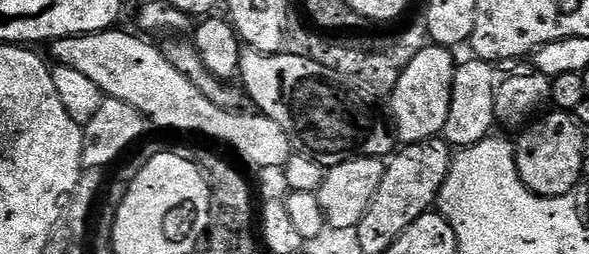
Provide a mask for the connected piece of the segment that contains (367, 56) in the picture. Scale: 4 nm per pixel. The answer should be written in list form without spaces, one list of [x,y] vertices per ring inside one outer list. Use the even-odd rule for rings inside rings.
[[[287,17],[281,53],[304,56],[304,60],[316,60],[316,64],[323,66],[326,71],[334,73],[335,70],[336,73],[342,74],[340,82],[347,90],[357,91],[359,95],[371,94],[372,97],[382,100],[389,99],[396,88],[396,80],[400,80],[404,68],[408,68],[412,56],[416,56],[416,52],[420,52],[428,44],[426,27],[422,24],[410,26],[403,34],[390,34],[387,38],[354,38],[358,36],[338,37],[314,28],[305,30],[302,27],[303,19],[299,18]],[[354,58],[358,62],[367,62],[367,66],[359,74],[354,67]],[[357,86],[359,91],[356,89]]]

